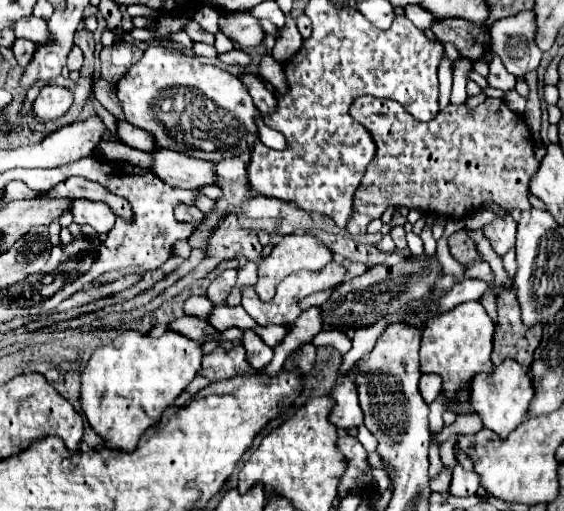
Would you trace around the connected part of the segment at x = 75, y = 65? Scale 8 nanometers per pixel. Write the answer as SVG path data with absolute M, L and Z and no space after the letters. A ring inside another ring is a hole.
M73 47L71 53L69 53L69 59L67 59L67 69L69 71L79 71L83 65L83 53L79 47Z

